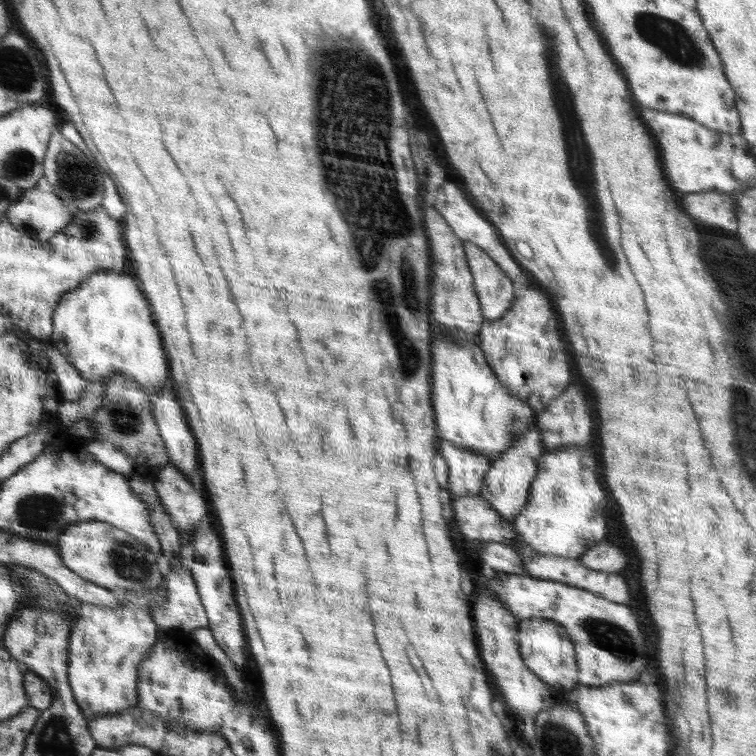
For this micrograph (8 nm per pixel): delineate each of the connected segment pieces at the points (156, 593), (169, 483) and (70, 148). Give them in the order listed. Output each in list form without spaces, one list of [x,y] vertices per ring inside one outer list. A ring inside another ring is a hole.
[[[165,582],[156,590],[120,591],[123,602],[115,608],[81,602],[78,620],[69,636],[68,681],[76,704],[87,720],[122,713],[136,705],[138,666],[158,636],[149,608],[165,601]]]
[[[170,463],[153,479],[153,483],[165,511],[172,518],[178,532],[180,532],[182,536],[182,543],[184,545],[191,545],[195,526],[207,520],[206,496],[201,495],[201,493],[196,490],[196,486],[194,486],[192,481],[190,479],[186,480],[185,476],[178,472],[178,468],[174,468]]]
[[[58,126],[50,131],[47,151],[43,160],[43,177],[52,185],[52,192],[60,198],[70,213],[76,214],[78,210],[87,212],[101,206],[105,186],[102,173],[86,154],[69,140],[66,140],[59,131]]]

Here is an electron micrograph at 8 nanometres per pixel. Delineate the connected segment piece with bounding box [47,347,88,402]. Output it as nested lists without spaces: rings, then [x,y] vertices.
[[[56,348],[47,350],[52,368],[54,369],[56,380],[59,382],[61,401],[74,402],[81,397],[88,381],[70,364],[62,353]]]

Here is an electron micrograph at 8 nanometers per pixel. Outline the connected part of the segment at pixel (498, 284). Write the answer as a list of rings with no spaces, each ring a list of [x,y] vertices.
[[[463,241],[484,321],[496,321],[511,307],[513,280],[479,246]]]

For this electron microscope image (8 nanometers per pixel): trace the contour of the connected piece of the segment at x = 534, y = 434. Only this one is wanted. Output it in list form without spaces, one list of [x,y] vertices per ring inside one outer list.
[[[537,421],[533,424],[516,442],[509,446],[498,458],[491,462],[490,468],[486,471],[482,488],[479,495],[485,498],[494,510],[501,514],[508,522],[514,522],[516,515],[526,504],[530,485],[537,475],[538,462],[544,454],[541,430],[538,430]]]

